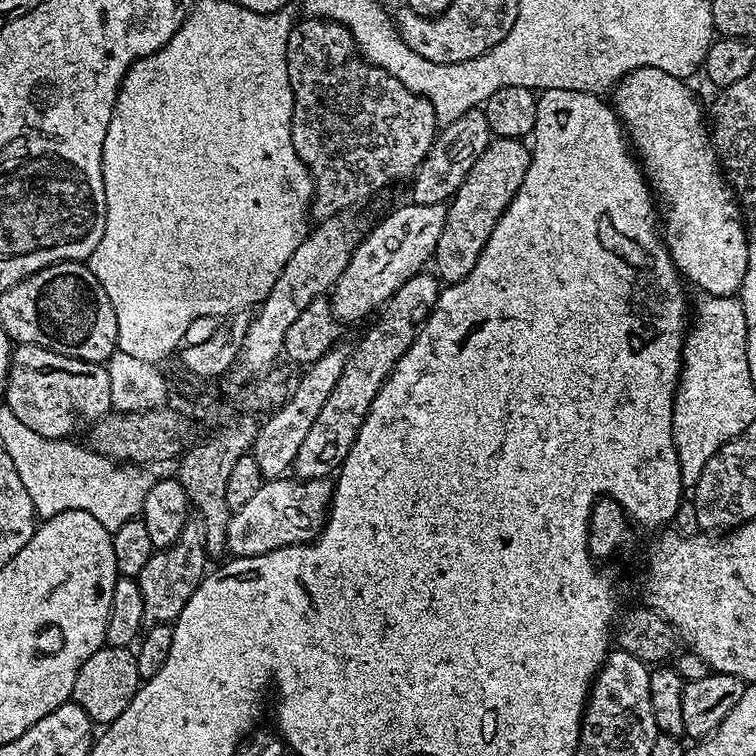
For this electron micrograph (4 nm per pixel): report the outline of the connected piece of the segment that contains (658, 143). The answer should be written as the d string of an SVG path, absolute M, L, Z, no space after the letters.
M639 68L634 70L629 76L625 76L614 89L614 107L617 115L620 117L623 125L626 127L627 133L630 135L630 144L634 149L635 155L642 161L644 175L651 187L657 193L664 195L664 204L668 207L668 225L663 225L662 235L667 243L669 252L672 253L672 260L675 261L677 268L689 281L693 280L703 291L710 296L736 296L739 293L742 282L746 278L746 270L748 266L748 229L745 221L742 219L742 208L738 203L738 196L730 187L729 181L726 179L725 169L722 167L722 161L718 155L717 145L714 143L713 137L710 135L710 128L704 125L704 112L700 109L700 104L696 101L696 96L687 88L685 81L679 76L668 74L666 70L661 68Z

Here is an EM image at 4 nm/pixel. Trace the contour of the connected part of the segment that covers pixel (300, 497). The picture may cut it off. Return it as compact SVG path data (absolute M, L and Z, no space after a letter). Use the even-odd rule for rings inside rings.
M281 478L269 480L260 487L258 494L246 502L246 506L235 509L228 517L228 547L233 557L257 556L266 554L270 550L285 548L291 544L306 544L317 537L324 530L332 507L334 484L331 479L301 479Z

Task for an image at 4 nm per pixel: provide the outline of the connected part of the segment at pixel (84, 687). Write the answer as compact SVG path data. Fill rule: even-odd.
M108 644L84 657L82 670L76 672L70 696L75 703L84 707L88 716L97 725L107 726L118 718L118 714L122 714L122 710L126 710L126 706L130 706L141 683L135 651L131 647L123 648Z

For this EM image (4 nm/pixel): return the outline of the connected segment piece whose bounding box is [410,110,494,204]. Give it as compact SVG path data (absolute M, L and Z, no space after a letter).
M480 110L462 114L454 122L443 125L437 131L426 158L416 167L411 177L411 199L418 204L442 204L451 201L462 186L466 174L470 174L476 157L486 150L486 146L492 143L493 139L488 120Z

